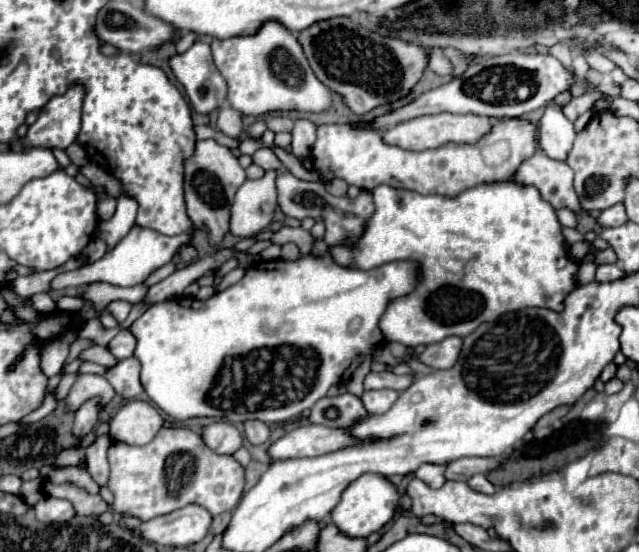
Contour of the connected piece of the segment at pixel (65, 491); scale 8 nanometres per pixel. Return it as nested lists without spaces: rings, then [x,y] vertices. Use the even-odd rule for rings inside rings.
[[[49,480],[43,482],[43,494],[51,498],[67,498],[79,516],[91,516],[109,510],[109,504],[101,498],[101,494],[87,494],[73,486],[55,486]]]

